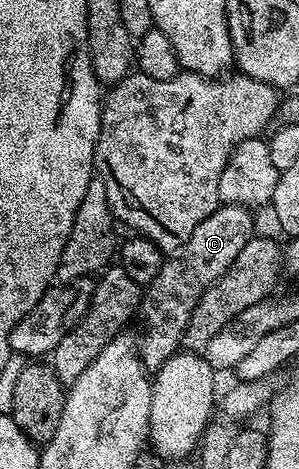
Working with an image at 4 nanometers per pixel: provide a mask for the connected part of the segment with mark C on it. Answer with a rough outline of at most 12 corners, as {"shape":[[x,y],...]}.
{"shape":[[221,204],[144,289],[139,351],[156,370],[199,298],[255,235]]}

